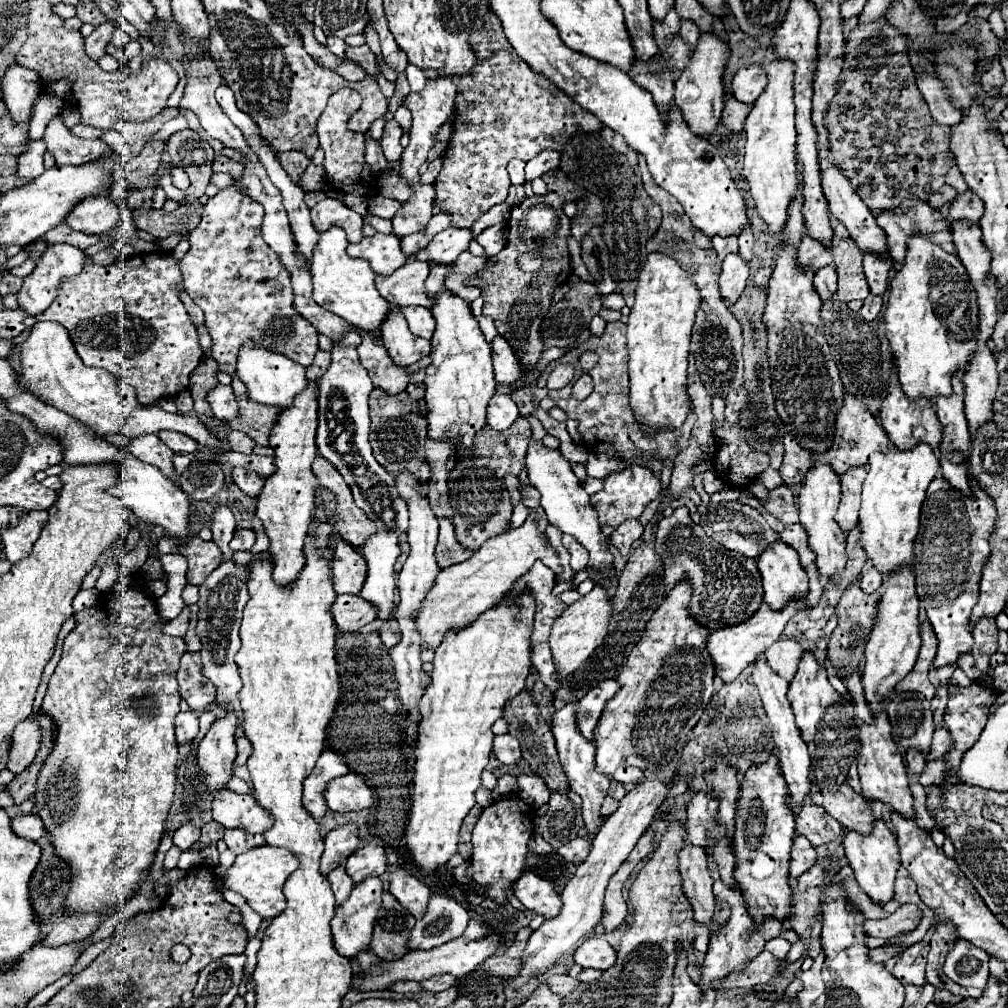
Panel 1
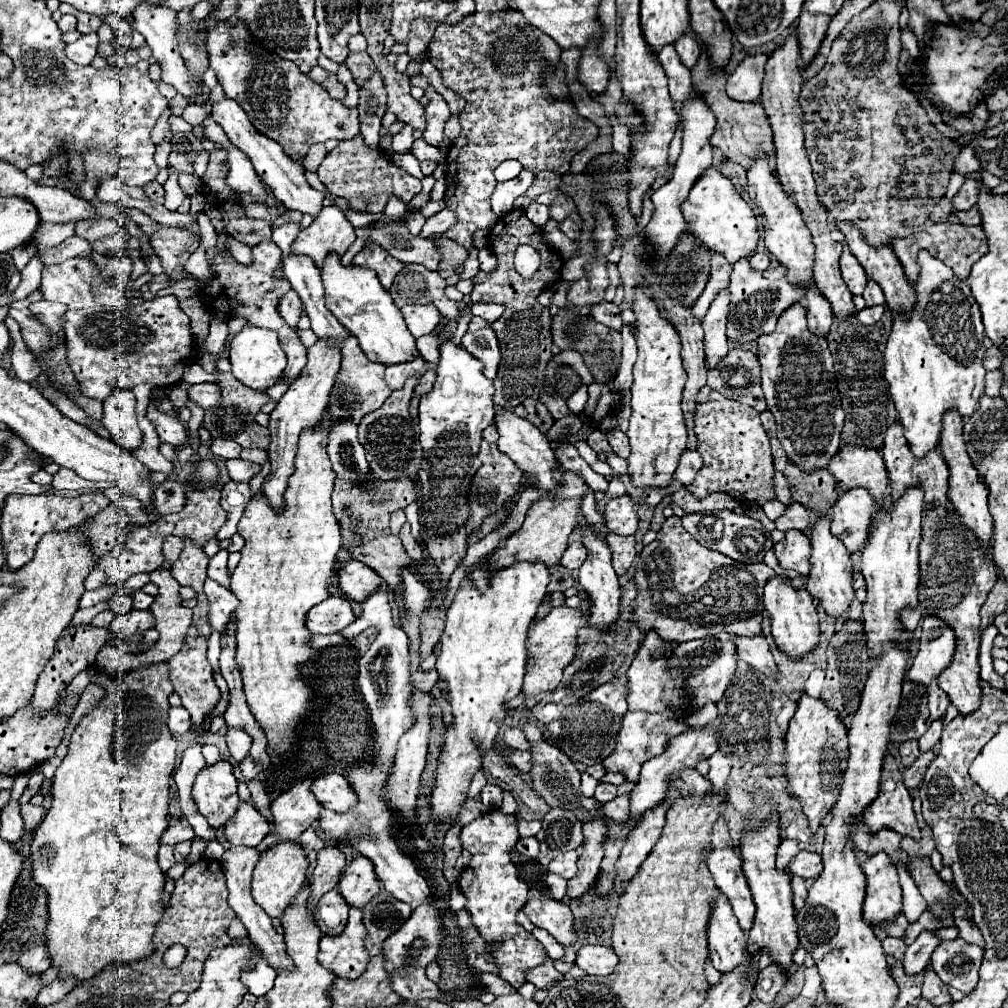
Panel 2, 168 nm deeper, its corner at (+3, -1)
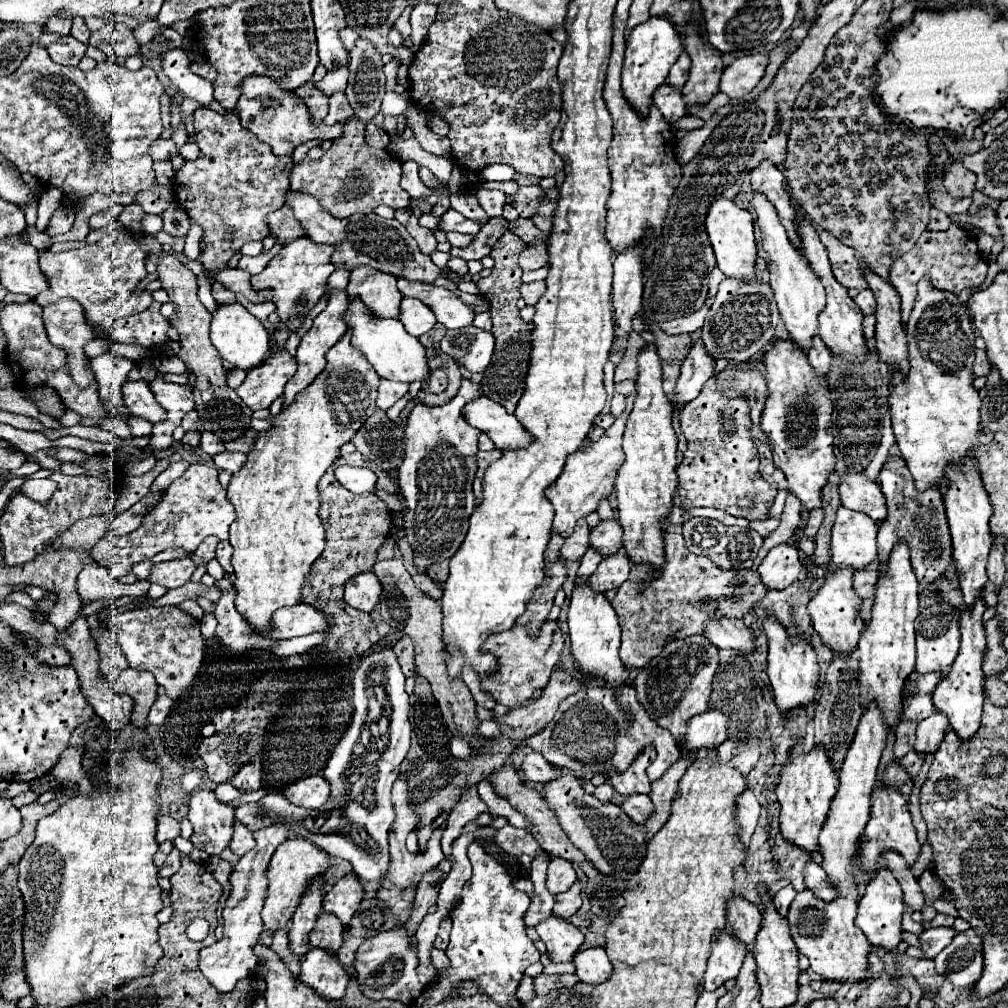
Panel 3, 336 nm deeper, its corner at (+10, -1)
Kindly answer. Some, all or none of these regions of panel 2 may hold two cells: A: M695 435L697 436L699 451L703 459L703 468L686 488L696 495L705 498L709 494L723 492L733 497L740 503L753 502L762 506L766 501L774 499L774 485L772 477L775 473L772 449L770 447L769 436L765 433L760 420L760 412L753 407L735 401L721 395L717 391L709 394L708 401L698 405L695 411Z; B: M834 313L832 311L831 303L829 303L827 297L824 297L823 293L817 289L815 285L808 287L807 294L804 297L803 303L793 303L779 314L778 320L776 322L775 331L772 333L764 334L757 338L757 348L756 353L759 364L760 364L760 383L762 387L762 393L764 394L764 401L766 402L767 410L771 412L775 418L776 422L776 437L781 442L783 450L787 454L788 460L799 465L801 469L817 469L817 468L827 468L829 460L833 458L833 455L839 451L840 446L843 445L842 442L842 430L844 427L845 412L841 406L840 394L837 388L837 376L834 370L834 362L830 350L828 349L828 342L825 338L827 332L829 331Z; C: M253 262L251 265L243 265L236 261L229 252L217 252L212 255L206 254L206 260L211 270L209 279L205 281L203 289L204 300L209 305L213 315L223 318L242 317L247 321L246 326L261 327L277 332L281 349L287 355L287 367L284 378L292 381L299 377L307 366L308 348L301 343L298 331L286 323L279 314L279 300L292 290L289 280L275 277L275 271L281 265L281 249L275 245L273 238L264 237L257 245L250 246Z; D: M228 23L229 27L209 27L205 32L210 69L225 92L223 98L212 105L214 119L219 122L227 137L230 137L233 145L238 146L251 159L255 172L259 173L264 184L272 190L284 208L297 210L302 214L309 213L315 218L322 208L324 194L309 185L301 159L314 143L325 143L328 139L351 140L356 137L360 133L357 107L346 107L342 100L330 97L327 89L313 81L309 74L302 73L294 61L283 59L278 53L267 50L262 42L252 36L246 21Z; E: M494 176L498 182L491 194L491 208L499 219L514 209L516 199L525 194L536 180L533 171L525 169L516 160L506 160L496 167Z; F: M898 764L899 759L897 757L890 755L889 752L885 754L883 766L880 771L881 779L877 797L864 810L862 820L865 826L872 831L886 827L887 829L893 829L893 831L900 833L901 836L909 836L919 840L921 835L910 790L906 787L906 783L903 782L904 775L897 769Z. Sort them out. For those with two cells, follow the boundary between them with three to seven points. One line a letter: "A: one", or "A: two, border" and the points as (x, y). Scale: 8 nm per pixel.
A: one
B: two, border (803, 303), (806, 309), (805, 315), (808, 329), (816, 335), (824, 337)
C: one
D: two, border (223, 96), (234, 100), (257, 130), (275, 140), (291, 157), (300, 161)
E: two, border (524, 168), (516, 176), (498, 182)
F: one

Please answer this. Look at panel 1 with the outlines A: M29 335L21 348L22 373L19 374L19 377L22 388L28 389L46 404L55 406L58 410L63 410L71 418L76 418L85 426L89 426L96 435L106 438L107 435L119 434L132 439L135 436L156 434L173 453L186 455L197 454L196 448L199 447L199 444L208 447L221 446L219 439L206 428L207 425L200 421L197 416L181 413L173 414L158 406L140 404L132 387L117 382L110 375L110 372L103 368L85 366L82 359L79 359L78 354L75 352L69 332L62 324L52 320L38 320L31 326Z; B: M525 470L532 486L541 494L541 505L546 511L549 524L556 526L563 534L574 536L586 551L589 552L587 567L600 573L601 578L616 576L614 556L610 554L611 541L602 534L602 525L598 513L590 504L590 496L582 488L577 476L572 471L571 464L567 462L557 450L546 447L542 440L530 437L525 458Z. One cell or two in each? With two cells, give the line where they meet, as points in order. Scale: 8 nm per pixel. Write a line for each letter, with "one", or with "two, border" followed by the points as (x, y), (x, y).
A: two, border (156, 434), (160, 430), (175, 430), (189, 435), (198, 444)
B: one

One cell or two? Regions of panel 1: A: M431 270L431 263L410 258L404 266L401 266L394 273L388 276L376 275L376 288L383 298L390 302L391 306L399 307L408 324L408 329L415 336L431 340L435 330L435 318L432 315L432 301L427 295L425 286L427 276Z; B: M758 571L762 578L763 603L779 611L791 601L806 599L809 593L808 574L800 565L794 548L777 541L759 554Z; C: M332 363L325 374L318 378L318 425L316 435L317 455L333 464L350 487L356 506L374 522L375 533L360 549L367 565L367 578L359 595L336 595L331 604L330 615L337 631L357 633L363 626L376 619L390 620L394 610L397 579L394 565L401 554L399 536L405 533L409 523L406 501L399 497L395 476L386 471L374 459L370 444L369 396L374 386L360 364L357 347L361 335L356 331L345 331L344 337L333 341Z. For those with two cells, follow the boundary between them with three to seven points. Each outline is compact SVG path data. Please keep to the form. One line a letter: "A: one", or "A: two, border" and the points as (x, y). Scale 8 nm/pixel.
A: two, border (401, 309), (405, 305), (412, 304), (425, 306), (430, 309)
B: one
C: two, border (358, 595), (373, 605), (377, 618)

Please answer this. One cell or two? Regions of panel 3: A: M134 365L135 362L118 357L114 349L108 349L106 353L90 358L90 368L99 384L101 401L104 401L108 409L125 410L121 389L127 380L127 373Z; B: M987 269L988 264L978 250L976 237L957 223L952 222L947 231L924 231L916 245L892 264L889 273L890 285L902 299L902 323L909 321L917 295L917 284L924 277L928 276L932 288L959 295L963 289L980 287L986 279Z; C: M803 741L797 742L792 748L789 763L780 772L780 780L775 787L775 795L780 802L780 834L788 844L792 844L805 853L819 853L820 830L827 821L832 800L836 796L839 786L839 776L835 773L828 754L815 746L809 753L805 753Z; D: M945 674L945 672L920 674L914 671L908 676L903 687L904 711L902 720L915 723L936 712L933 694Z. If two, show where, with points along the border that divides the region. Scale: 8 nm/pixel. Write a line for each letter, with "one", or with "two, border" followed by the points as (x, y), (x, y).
A: one
B: one
C: one
D: one

